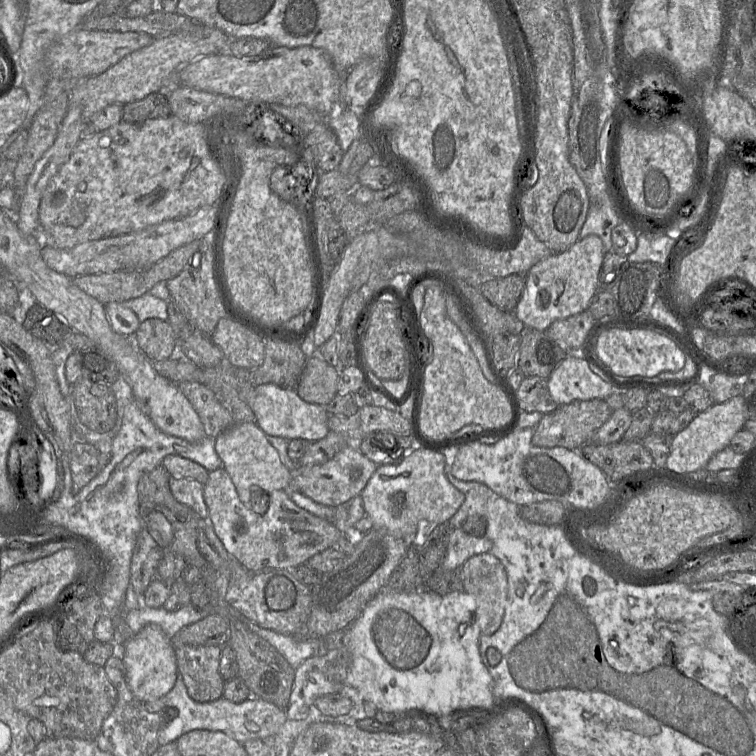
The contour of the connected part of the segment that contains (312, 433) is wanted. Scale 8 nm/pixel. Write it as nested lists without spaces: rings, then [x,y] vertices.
[[[273,383],[255,386],[250,407],[256,417],[255,423],[267,436],[281,437],[288,441],[299,438],[314,442],[323,439],[329,433],[329,414],[325,406],[304,401],[293,388]]]

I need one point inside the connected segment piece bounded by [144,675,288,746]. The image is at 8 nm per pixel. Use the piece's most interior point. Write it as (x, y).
(255, 717)

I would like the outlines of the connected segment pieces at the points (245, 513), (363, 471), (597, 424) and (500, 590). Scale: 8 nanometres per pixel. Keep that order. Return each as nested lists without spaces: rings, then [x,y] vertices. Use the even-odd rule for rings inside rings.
[[[223,467],[209,472],[208,479],[203,485],[204,500],[208,508],[208,521],[215,534],[225,549],[250,571],[293,568],[304,565],[315,554],[334,546],[343,536],[343,533],[333,522],[315,516],[297,506],[286,490],[259,493],[248,503],[243,503],[229,474]]]
[[[349,444],[323,464],[292,469],[291,487],[318,504],[337,507],[360,495],[377,467],[360,452],[356,444]]]
[[[605,399],[573,401],[559,405],[551,413],[543,414],[542,419],[534,428],[532,445],[543,448],[565,447],[580,450],[591,441],[593,434],[609,419],[612,410]]]
[[[482,553],[467,559],[459,568],[463,591],[471,595],[476,603],[476,620],[482,634],[491,635],[498,630],[504,615],[508,580],[501,561],[490,553]]]

